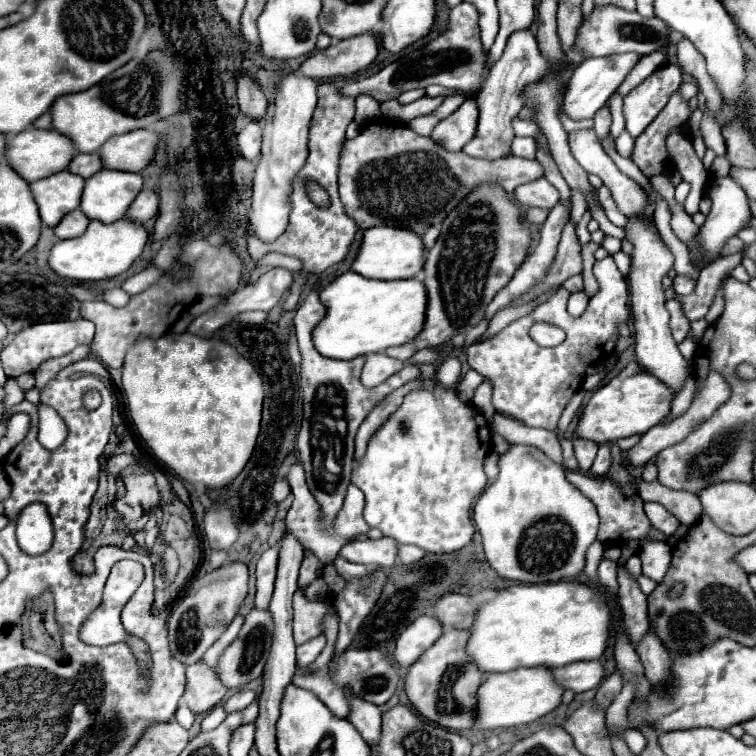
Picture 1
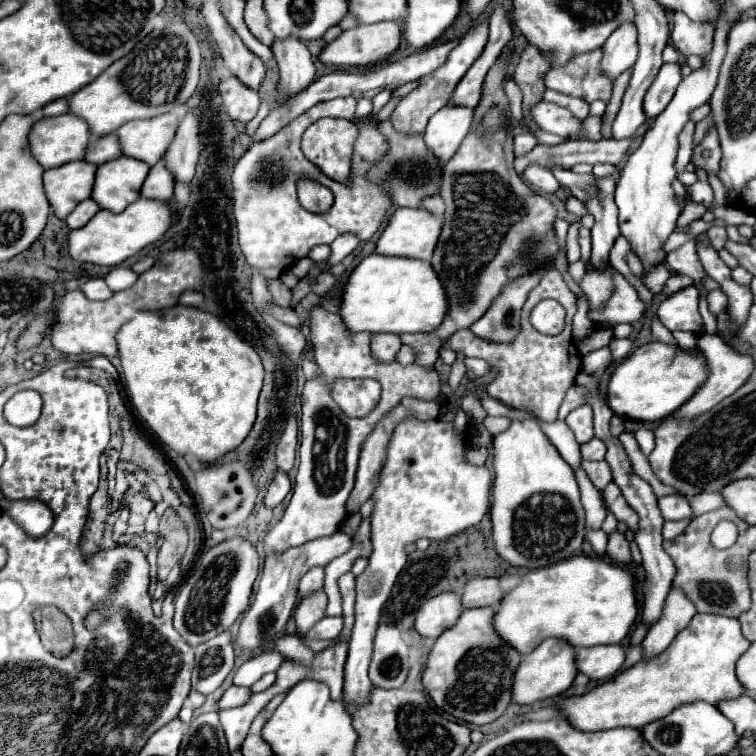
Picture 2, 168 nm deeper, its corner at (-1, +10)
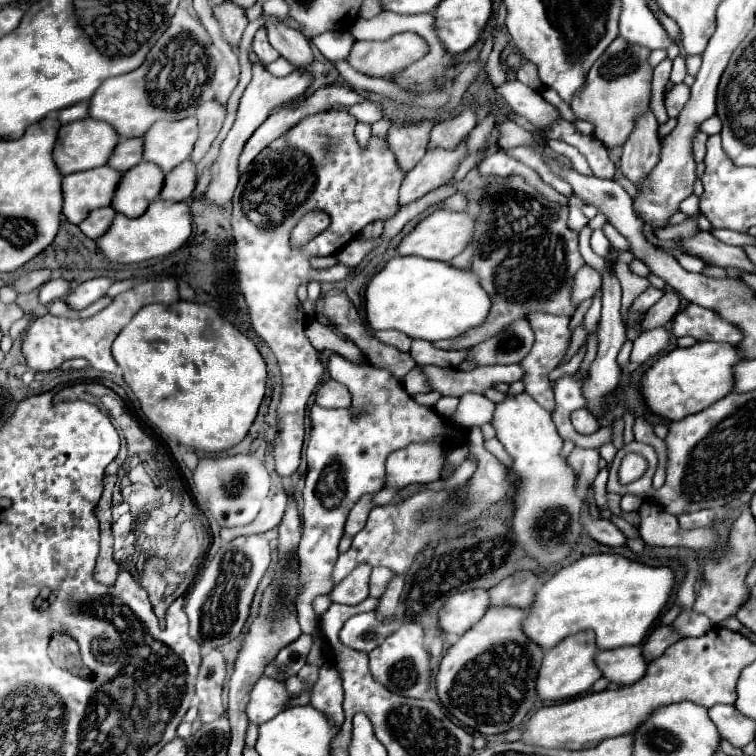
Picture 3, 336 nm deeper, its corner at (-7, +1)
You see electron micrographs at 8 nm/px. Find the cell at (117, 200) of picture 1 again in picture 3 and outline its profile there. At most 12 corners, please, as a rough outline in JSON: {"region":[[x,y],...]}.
{"region":[[139,163],[123,173],[111,207],[139,217],[163,187],[163,171]]}

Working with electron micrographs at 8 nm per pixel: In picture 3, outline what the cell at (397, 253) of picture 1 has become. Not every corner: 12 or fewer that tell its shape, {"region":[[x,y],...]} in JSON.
{"region":[[437,209],[405,235],[397,255],[451,261],[471,239],[467,213]]}

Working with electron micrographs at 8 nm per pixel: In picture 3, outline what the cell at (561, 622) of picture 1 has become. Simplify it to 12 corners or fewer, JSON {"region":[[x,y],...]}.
{"region":[[589,555],[539,587],[523,633],[541,649],[593,631],[639,645],[673,571]]}

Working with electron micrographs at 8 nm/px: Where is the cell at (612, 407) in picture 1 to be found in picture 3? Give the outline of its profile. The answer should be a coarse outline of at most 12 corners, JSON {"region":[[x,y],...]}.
{"region":[[735,345],[663,353],[641,377],[649,413],[681,421],[731,393]]}

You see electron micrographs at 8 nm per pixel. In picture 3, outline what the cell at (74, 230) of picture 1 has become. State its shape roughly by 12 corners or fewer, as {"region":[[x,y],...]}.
{"region":[[111,207],[95,209],[79,229],[89,237],[101,237],[115,217]]}

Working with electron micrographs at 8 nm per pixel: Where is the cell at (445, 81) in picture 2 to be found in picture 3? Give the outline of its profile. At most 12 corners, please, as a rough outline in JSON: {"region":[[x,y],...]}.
{"region":[[435,121],[393,123],[387,141],[411,171],[427,151]]}

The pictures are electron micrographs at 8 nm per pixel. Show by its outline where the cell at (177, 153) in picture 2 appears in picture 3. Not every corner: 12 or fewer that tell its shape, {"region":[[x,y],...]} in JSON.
{"region":[[215,101],[199,107],[199,139],[189,157],[199,161],[221,131],[225,109]]}

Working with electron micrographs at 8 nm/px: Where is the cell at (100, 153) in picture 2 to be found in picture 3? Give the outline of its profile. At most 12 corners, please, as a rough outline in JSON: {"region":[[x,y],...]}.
{"region":[[143,139],[119,141],[109,167],[125,173],[143,161]]}

